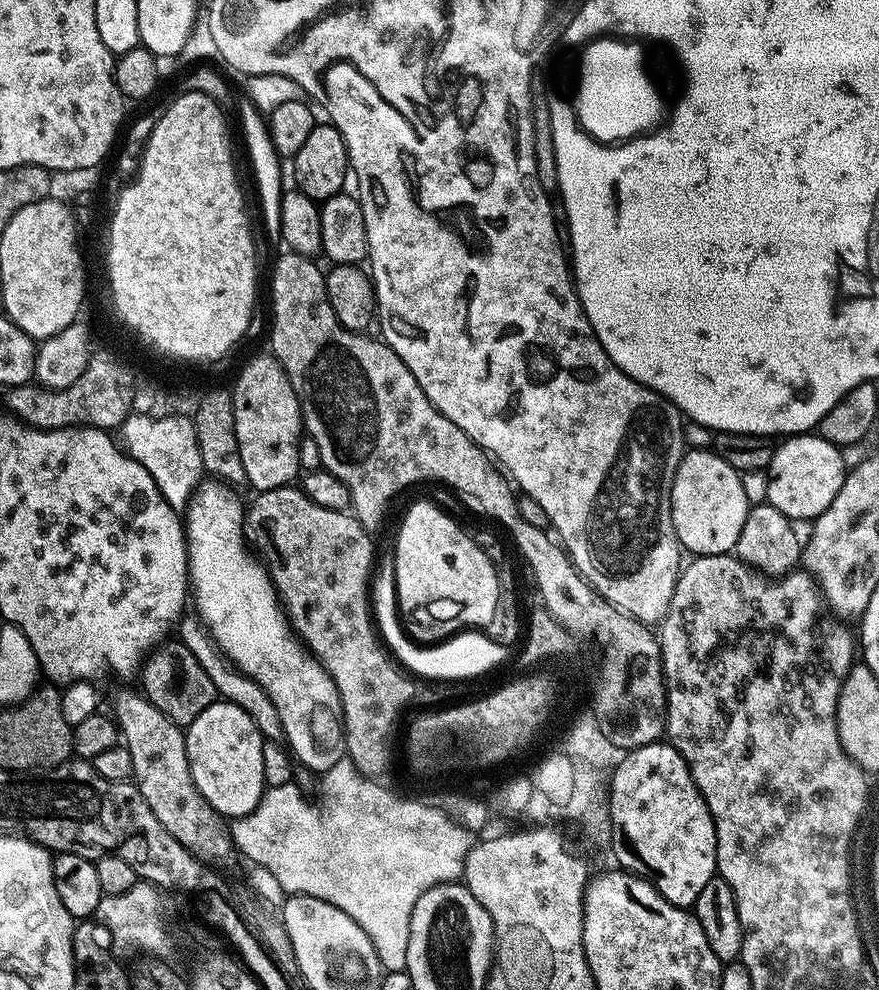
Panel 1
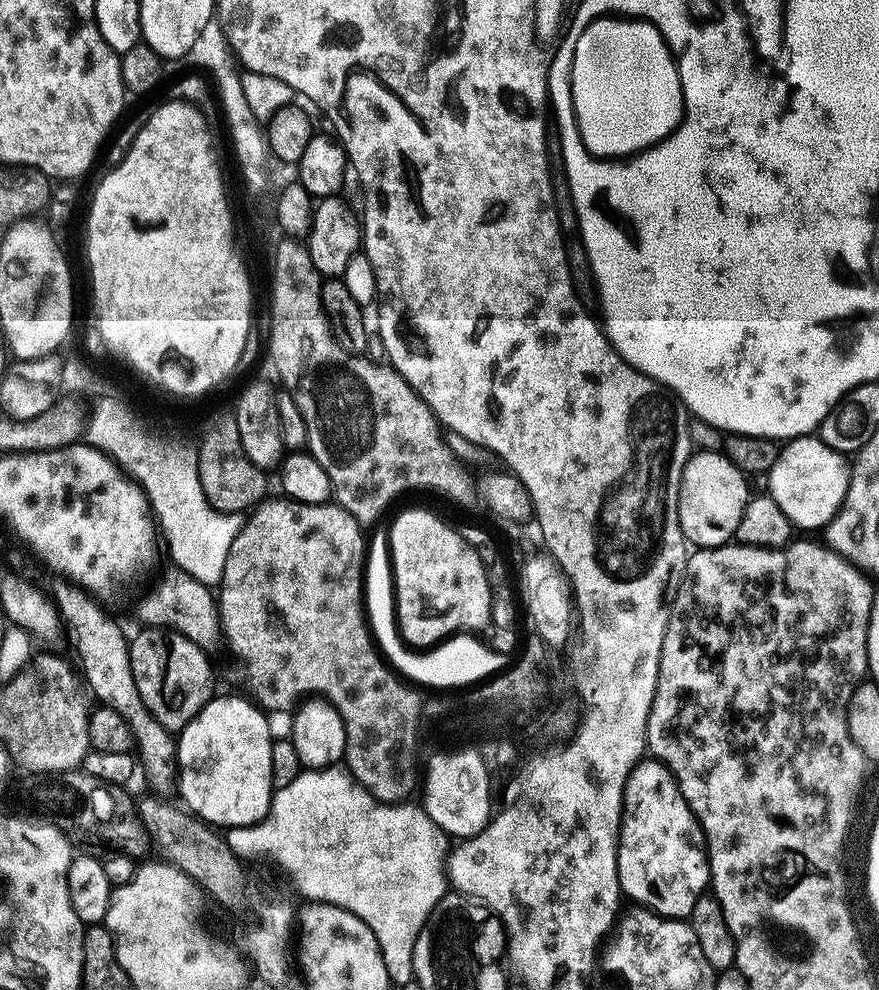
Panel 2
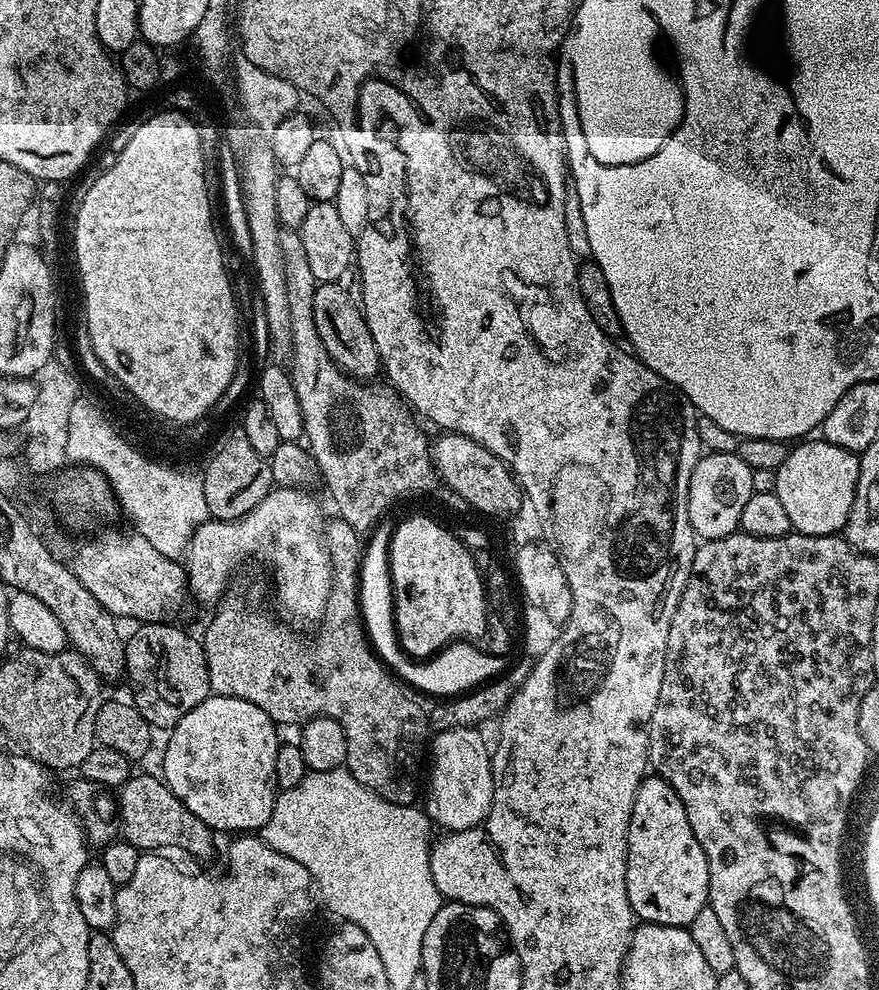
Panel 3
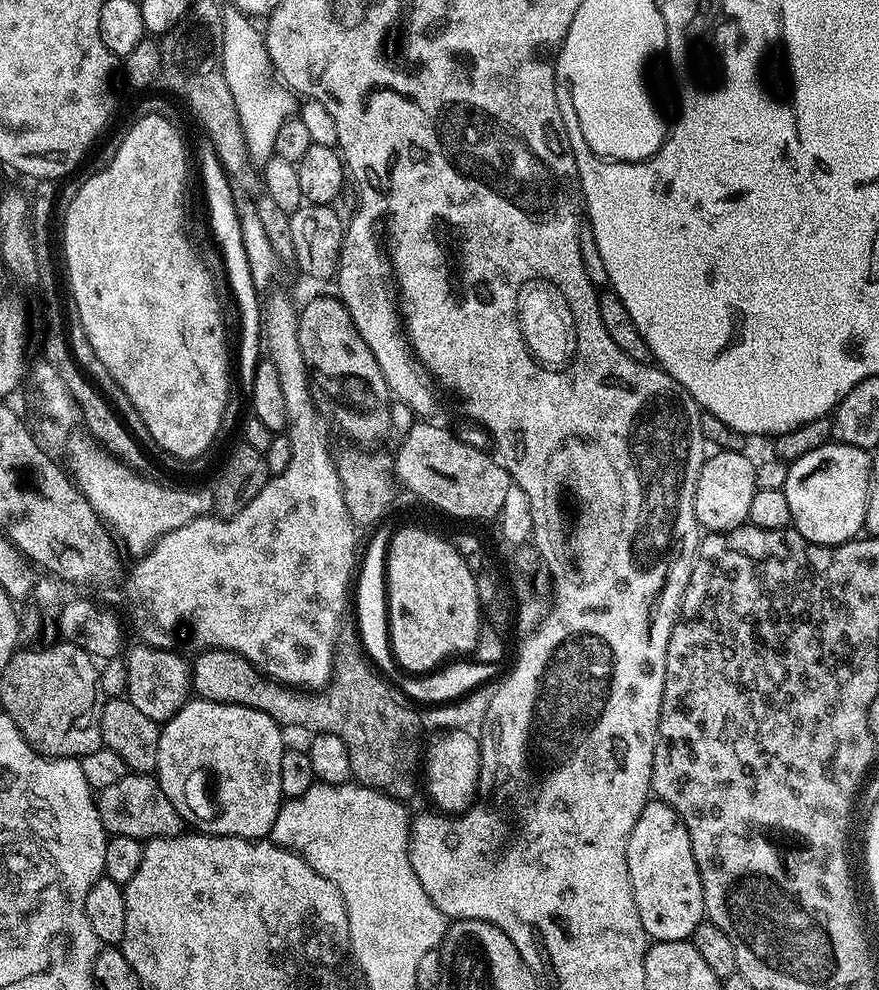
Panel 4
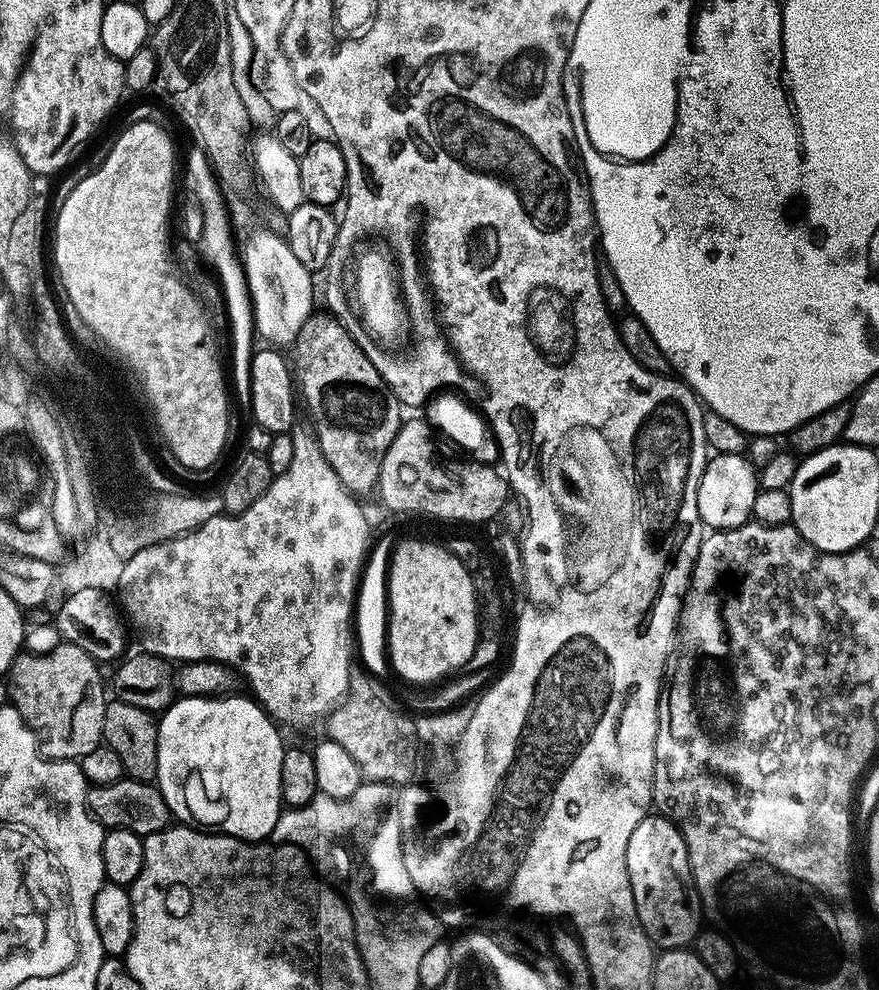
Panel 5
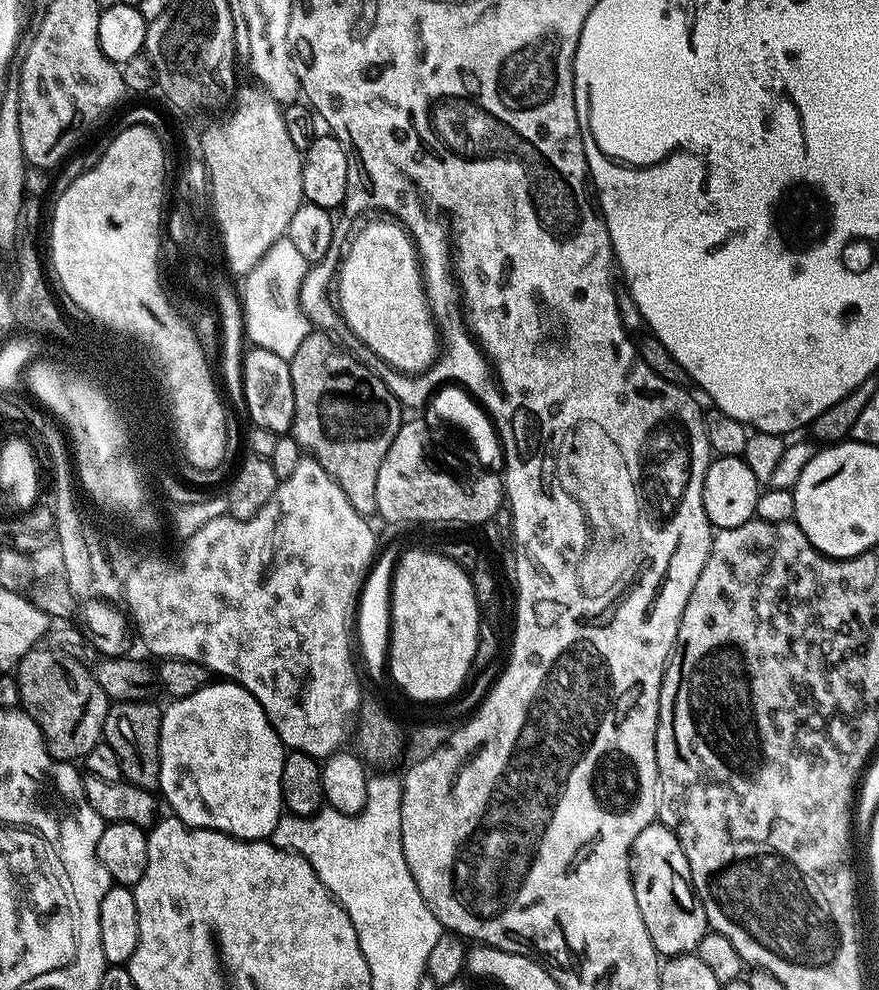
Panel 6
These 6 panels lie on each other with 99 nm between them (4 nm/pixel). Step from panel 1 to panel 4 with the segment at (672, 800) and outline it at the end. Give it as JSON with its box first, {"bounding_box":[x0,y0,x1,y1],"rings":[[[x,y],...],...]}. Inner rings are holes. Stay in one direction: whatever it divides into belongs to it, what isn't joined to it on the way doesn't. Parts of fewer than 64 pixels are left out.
{"bounding_box":[628,799,705,941],"rings":[[[649,799],[628,839],[628,873],[638,918],[653,941],[686,940],[705,919],[704,891],[694,862],[690,834],[682,818],[665,800]]]}

